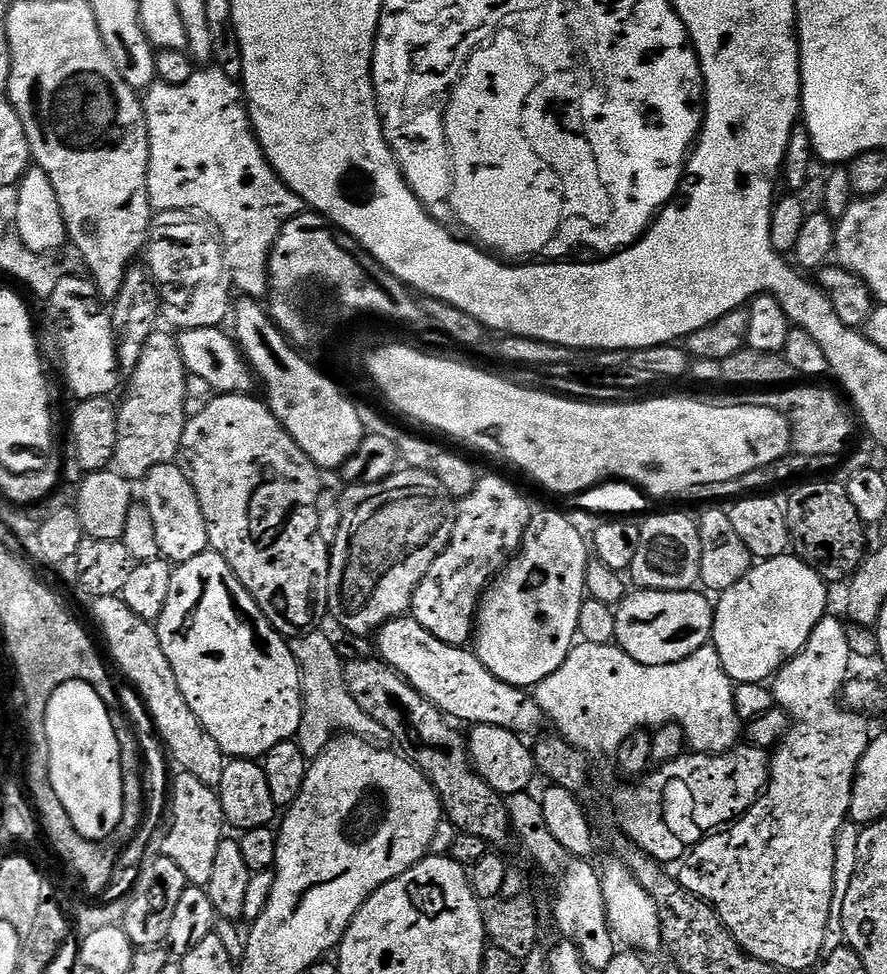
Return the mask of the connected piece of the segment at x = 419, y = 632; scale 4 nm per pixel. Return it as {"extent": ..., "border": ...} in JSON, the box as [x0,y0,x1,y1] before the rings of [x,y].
{"extent":[375,614,546,734],"border":[[[405,614],[399,616],[397,620],[386,622],[375,633],[375,640],[376,648],[380,651],[377,652],[379,659],[389,664],[397,674],[407,680],[410,686],[414,686],[414,690],[418,690],[435,708],[439,708],[445,716],[453,721],[465,720],[468,726],[489,724],[490,726],[504,727],[517,734],[536,731],[539,733],[541,731],[541,729],[539,730],[540,723],[545,723],[546,720],[544,711],[536,705],[535,699],[524,700],[525,689],[516,688],[513,684],[502,682],[497,676],[490,674],[490,670],[486,670],[486,666],[482,666],[475,651],[464,646],[447,644],[434,638],[434,634],[430,634],[430,630],[426,630],[419,622],[413,620],[411,615]]]}

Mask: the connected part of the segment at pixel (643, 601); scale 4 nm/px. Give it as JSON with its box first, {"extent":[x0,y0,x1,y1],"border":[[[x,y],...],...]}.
{"extent":[615,590,714,666],"border":[[[636,590],[625,596],[616,608],[615,643],[646,666],[662,666],[690,658],[694,650],[705,647],[712,638],[714,604],[700,590],[663,592]]]}

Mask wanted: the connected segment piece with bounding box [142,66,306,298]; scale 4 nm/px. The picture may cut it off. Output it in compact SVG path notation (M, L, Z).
M204 66L193 71L190 82L182 82L182 86L170 86L159 82L152 85L143 93L144 117L148 127L148 141L150 142L150 158L148 159L148 202L157 213L160 212L188 212L184 214L196 214L201 212L214 225L224 250L224 262L228 266L230 279L237 293L248 298L264 298L269 295L270 281L268 279L268 258L272 254L272 247L281 230L301 212L306 205L297 192L291 192L287 184L280 179L272 163L264 156L260 143L256 140L256 134L252 130L252 119L248 116L248 105L244 99L241 85L222 71L218 66Z

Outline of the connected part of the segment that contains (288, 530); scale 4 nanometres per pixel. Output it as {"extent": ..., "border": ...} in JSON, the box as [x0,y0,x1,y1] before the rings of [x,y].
{"extent":[178,394,330,634],"border":[[[216,394],[213,395],[210,406],[206,406],[206,410],[202,410],[197,416],[191,417],[184,425],[184,433],[182,434],[182,442],[180,443],[180,451],[178,453],[179,463],[182,465],[185,472],[188,473],[188,481],[194,486],[194,490],[198,494],[198,502],[202,506],[202,514],[206,518],[208,523],[208,546],[211,551],[217,552],[218,555],[223,558],[229,566],[232,568],[232,573],[235,574],[239,587],[244,587],[246,591],[252,595],[254,603],[260,607],[260,612],[269,620],[270,623],[276,627],[275,631],[280,634],[303,634],[309,631],[313,627],[312,624],[316,620],[316,615],[323,610],[324,607],[329,607],[330,604],[330,580],[328,584],[328,552],[330,552],[330,546],[319,536],[319,510],[317,504],[319,502],[319,496],[322,491],[322,485],[320,485],[320,476],[322,476],[321,469],[317,468],[316,464],[307,454],[302,451],[298,445],[294,442],[294,438],[290,438],[290,434],[280,425],[276,415],[273,414],[272,409],[268,407],[267,403],[263,399],[255,400],[255,395],[252,394]]]}

